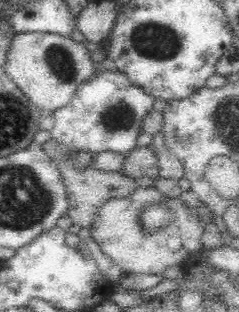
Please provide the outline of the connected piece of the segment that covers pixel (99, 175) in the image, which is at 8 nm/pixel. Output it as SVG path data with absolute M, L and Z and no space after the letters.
M49 140L43 144L43 150L49 152L49 156L53 156L53 160L59 162L59 170L63 174L63 182L67 186L67 192L69 192L69 212L67 216L73 220L73 224L81 226L83 232L87 234L91 224L95 222L97 218L97 212L101 210L101 206L113 198L125 198L129 196L131 192L135 192L139 186L137 186L137 180L131 178L131 176L125 176L123 172L107 172L107 170L97 170L95 166L93 168L85 168L85 170L77 170L77 168L71 168L71 160L69 160L69 150L65 150L65 146L61 146L59 142L55 140Z

